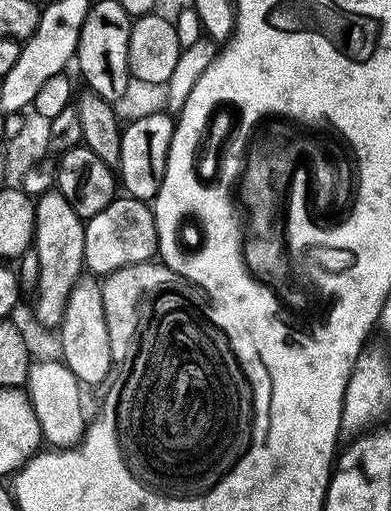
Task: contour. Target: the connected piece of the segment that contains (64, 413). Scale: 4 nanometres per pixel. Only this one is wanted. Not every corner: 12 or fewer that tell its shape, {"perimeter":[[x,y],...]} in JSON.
{"perimeter":[[33,360],[26,392],[49,446],[86,428],[82,386],[63,360]]}

